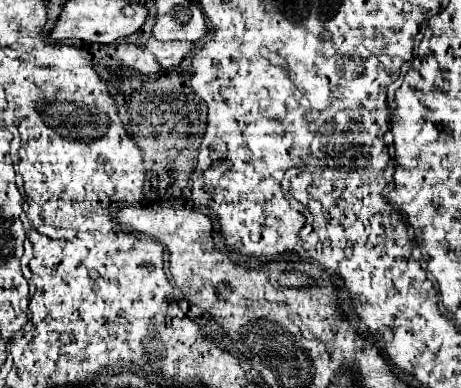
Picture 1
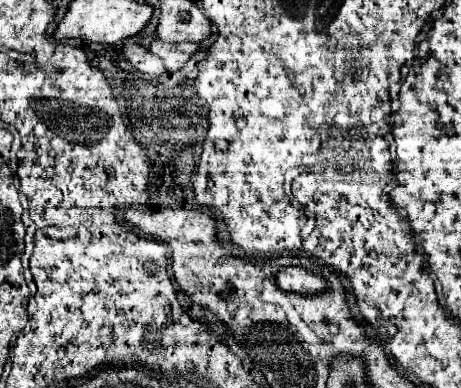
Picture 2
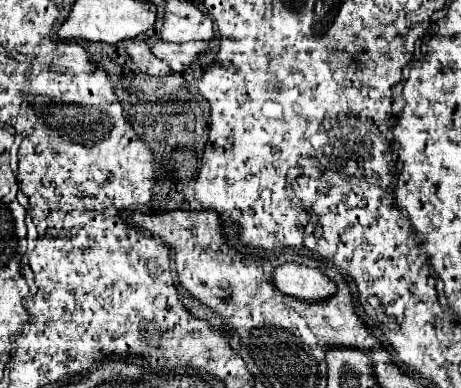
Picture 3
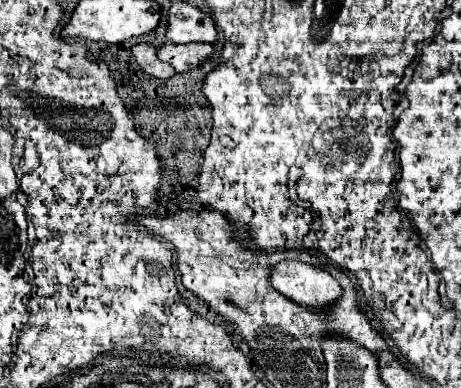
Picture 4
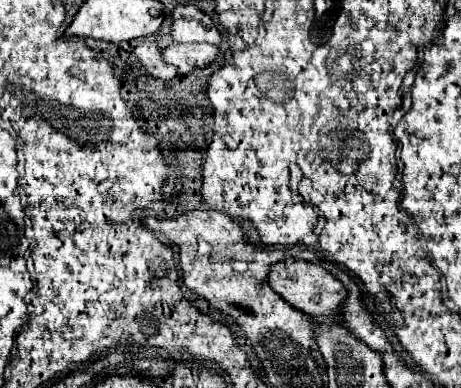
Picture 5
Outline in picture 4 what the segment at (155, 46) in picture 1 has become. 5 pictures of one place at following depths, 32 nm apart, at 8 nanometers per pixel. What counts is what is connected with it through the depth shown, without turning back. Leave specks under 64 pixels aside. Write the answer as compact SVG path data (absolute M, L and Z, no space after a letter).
M188 42L188 44L162 44L156 48L160 60L168 62L176 72L188 72L198 66L202 60L212 56L212 46L206 42Z

